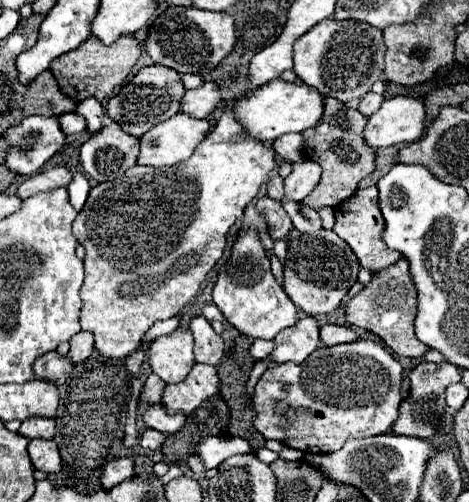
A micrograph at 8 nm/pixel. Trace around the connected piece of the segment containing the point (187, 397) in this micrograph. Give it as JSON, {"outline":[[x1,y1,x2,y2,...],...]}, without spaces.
{"outline":[[195,364,187,376,187,382,165,386,161,404,173,414,175,412,191,414,195,408,201,406,203,400,217,394,217,390,219,390,217,368,209,364]]}

